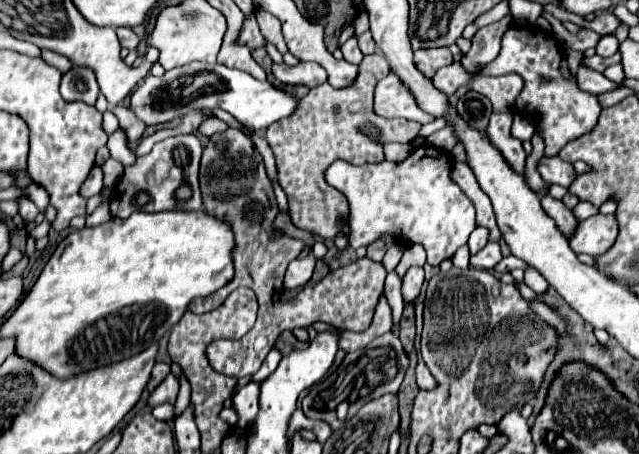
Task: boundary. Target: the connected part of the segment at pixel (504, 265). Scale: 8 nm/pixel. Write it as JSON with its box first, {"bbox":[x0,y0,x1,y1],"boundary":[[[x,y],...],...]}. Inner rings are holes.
{"bbox":[497,255,529,273],"boundary":[[[509,255],[509,257],[505,257],[505,259],[497,265],[497,273],[505,273],[505,271],[511,271],[511,269],[525,269],[525,267],[529,267],[525,261]]]}

